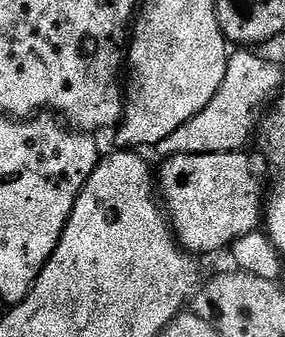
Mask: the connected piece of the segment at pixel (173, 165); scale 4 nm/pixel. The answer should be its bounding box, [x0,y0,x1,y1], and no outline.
[158,152,266,255]

